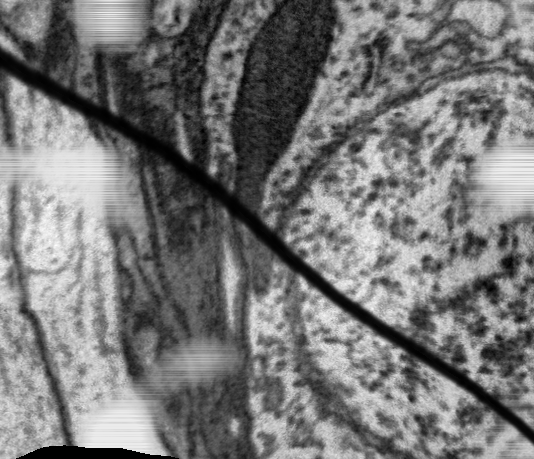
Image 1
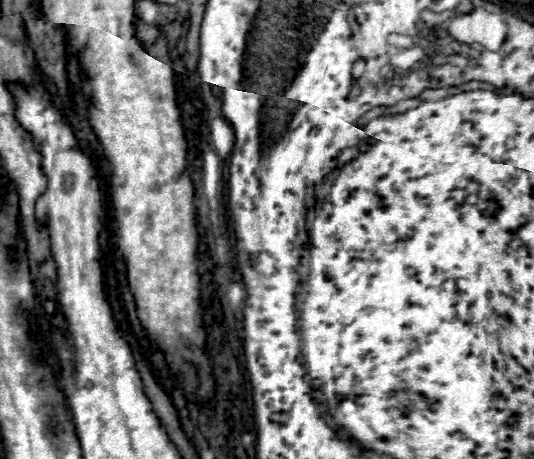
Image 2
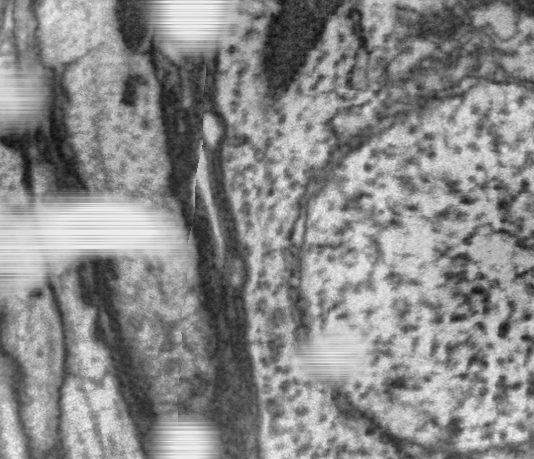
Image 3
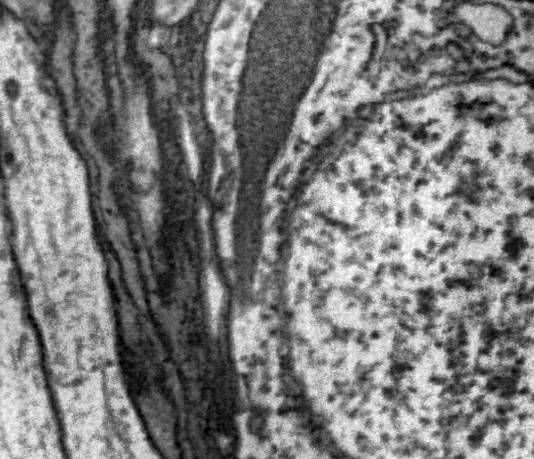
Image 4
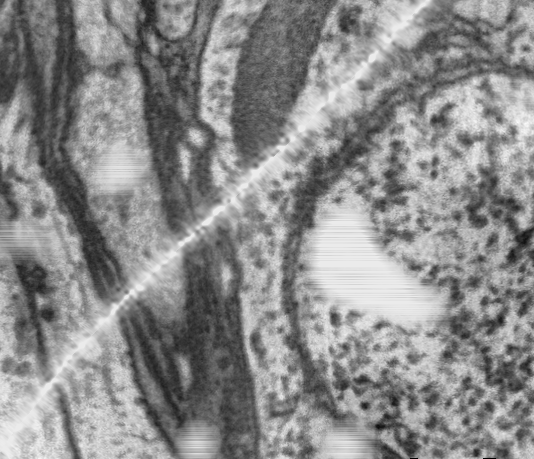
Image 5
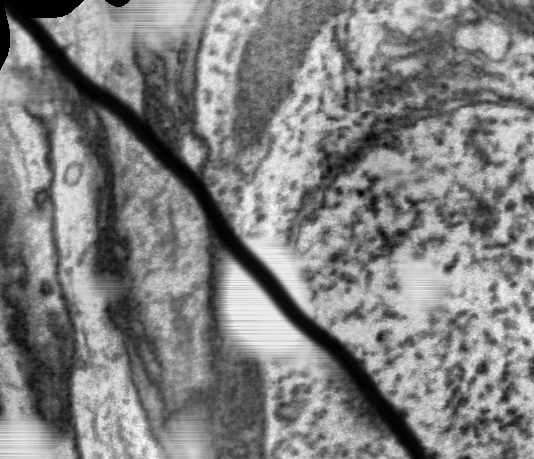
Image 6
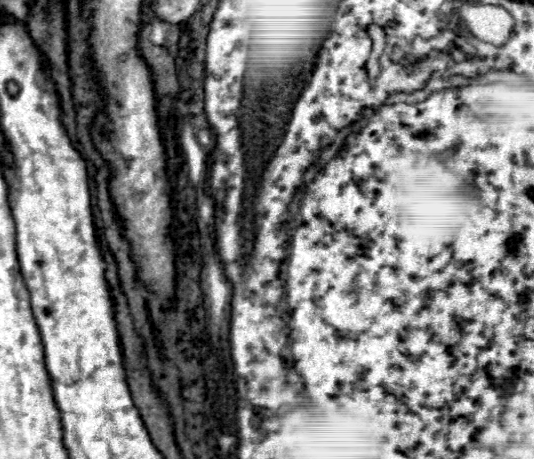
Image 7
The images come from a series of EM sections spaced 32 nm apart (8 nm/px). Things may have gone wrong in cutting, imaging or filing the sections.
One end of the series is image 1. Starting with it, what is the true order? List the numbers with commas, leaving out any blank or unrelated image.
1, 4, 7, 5, 2, 6, 3

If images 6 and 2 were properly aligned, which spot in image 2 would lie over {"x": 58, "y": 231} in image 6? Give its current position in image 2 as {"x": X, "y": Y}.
{"x": 59, "y": 244}

